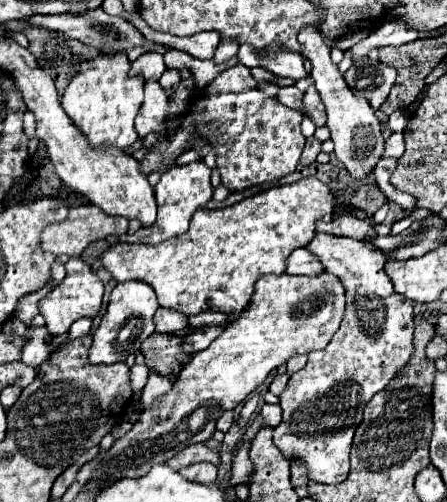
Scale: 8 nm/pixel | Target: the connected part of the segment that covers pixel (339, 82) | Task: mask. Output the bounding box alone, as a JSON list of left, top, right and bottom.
[301,27,385,183]

